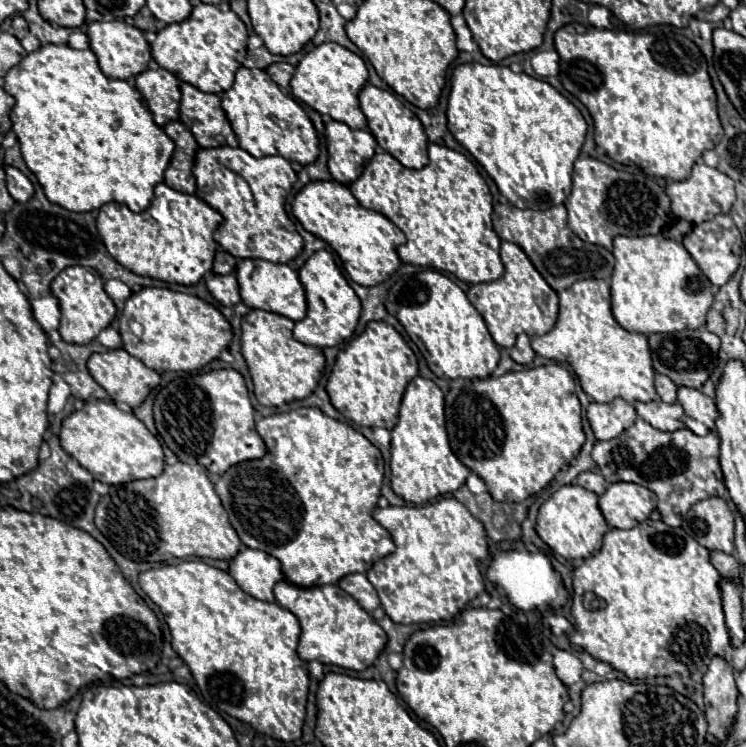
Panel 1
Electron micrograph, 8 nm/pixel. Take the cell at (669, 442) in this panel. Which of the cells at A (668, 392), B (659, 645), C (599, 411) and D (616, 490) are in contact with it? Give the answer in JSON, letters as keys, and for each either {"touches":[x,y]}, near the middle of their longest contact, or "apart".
{"A":"apart","B":{"touches":[670,525]},"C":{"touches":[620,432]},"D":{"touches":[639,485]}}

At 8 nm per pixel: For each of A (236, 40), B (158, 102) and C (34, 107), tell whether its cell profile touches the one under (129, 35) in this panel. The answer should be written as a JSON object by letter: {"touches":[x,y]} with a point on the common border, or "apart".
{"A":{"touches":[150,53]},"B":{"touches":[140,73]},"C":{"touches":[102,70]}}

